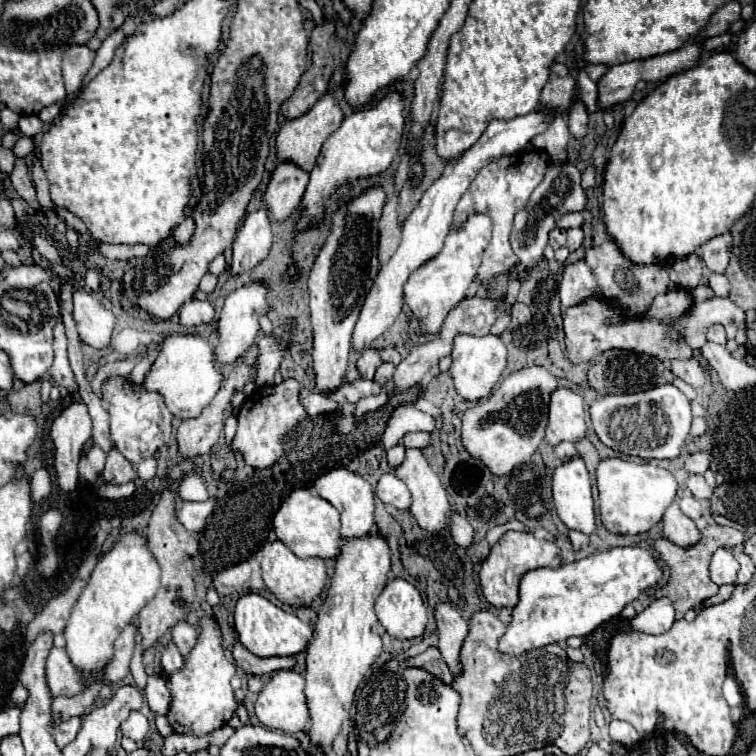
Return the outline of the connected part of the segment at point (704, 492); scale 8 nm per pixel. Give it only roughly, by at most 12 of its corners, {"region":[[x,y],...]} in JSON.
{"region":[[692,474],[686,482],[694,498],[710,498],[704,476]]}

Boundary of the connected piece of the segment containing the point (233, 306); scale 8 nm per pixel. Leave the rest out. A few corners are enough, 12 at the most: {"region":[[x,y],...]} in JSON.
{"region":[[266,286],[232,292],[216,322],[218,366],[254,344]]}

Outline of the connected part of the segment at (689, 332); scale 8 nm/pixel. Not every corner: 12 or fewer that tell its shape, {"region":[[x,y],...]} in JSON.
{"region":[[730,298],[698,302],[676,326],[692,349],[701,349],[712,324],[746,323]]}

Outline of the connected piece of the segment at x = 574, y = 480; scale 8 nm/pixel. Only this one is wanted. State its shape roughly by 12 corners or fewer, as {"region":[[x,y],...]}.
{"region":[[580,456],[554,470],[556,514],[570,530],[596,530],[592,484]]}

